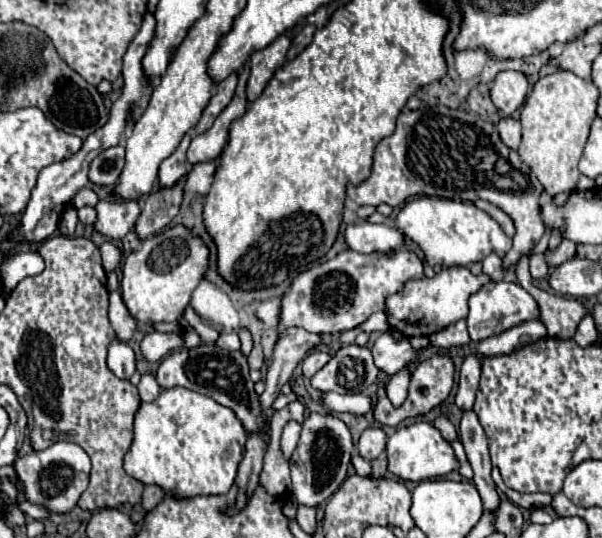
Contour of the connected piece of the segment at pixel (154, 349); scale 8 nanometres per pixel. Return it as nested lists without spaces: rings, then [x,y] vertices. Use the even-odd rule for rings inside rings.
[[[151,331],[141,341],[141,351],[149,361],[159,361],[161,357],[165,357],[167,353],[171,353],[175,349],[185,349],[181,333]]]

